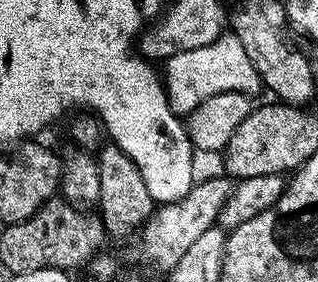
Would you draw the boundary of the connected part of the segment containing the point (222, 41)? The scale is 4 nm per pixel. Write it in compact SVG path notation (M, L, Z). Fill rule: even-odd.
M232 34L220 36L211 42L211 46L180 52L164 61L163 79L171 110L179 118L189 117L197 106L220 92L254 94L263 88L255 66L251 66L251 58L247 58L247 50L243 50L243 42L239 42L239 38Z

